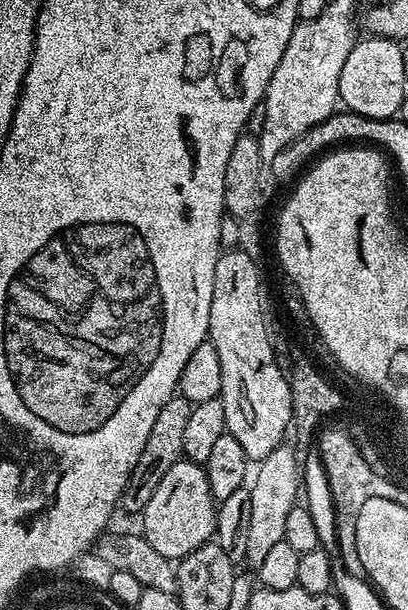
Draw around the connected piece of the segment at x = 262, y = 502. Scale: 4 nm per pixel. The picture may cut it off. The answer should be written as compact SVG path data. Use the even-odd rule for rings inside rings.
M282 445L260 460L261 467L251 479L248 488L251 495L251 522L248 524L247 553L244 562L250 568L257 568L265 559L265 554L279 541L285 539L283 533L287 525L287 513L299 503L299 488L302 486L302 464L299 455L292 446ZM254 478L254 479L253 479ZM253 483L253 485L252 485Z

